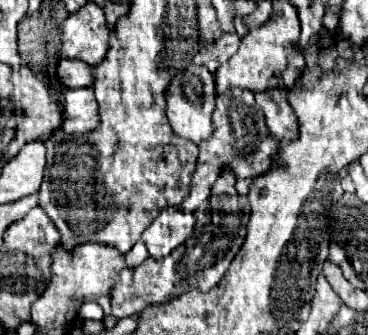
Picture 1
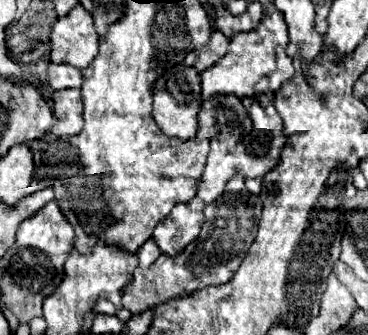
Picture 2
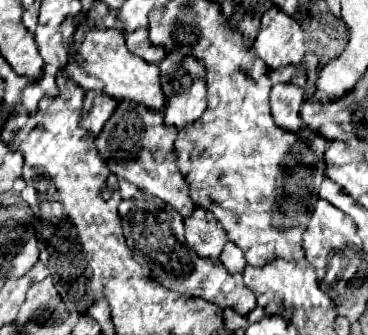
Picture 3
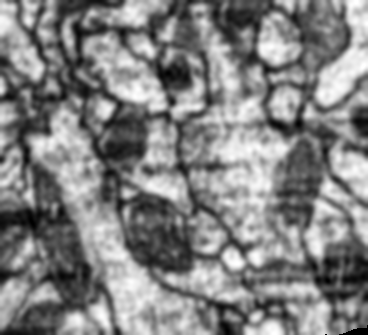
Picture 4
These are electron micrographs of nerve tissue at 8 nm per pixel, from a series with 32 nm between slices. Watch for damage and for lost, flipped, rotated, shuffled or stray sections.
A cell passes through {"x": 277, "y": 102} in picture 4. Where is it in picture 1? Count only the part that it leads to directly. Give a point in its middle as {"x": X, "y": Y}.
{"x": 82, "y": 115}

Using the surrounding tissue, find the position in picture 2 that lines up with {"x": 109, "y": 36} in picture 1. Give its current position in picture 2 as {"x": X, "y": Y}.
{"x": 97, "y": 39}

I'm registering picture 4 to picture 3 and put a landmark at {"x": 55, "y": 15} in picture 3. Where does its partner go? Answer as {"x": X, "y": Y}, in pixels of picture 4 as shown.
{"x": 55, "y": 15}

